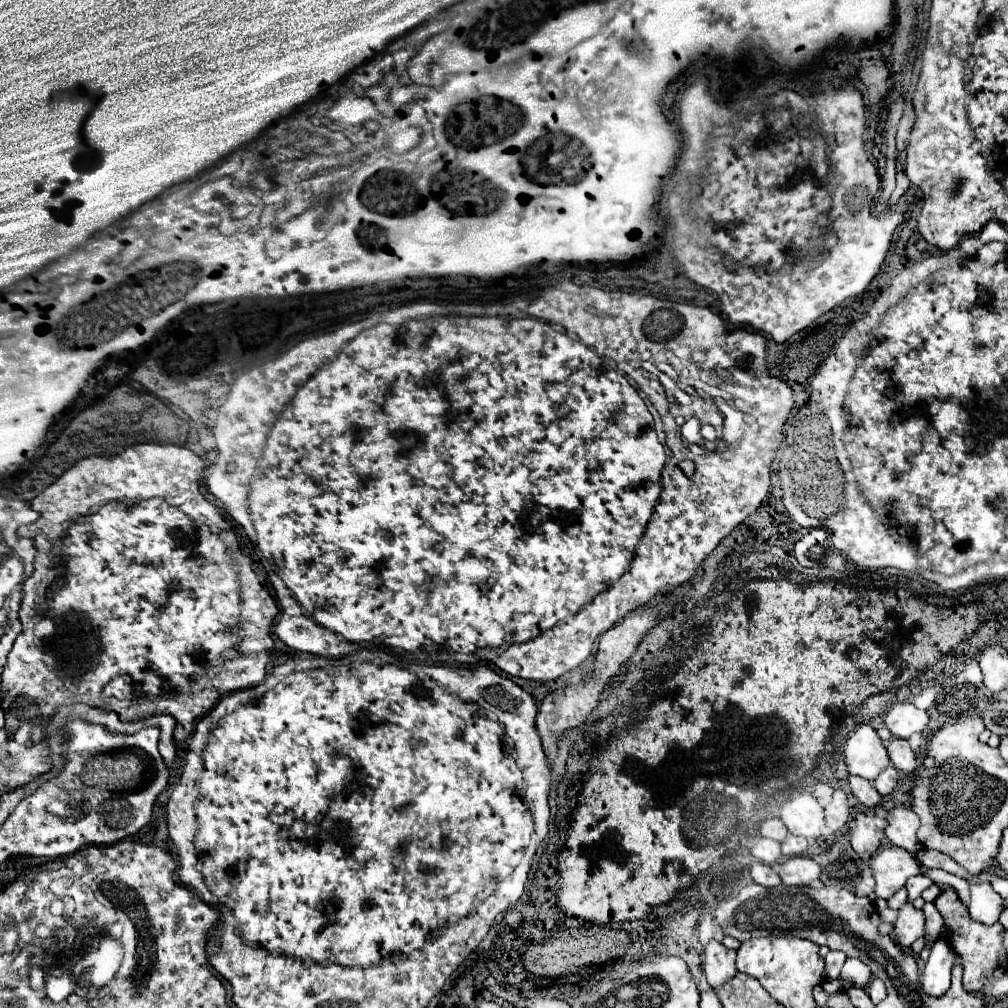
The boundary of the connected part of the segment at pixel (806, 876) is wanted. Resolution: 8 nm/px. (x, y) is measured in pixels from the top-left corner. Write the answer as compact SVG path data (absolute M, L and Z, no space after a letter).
M787 857L777 871L783 885L809 885L821 875L821 867L811 857Z

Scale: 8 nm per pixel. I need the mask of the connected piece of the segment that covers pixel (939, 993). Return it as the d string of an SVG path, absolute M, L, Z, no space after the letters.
M939 939L931 945L929 961L921 971L921 987L931 997L943 997L951 987L951 967L957 955L949 949L945 939Z

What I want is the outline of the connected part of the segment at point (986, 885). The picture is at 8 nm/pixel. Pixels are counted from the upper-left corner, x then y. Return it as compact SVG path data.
M969 881L969 887L971 887L969 915L975 921L987 923L987 925L997 921L1003 911L1003 905L1001 905L999 893L995 893L991 887L991 881L981 881L981 883Z

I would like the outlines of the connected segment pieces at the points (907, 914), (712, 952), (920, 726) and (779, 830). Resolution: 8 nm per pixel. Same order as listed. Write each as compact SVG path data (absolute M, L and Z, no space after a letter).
M905 903L899 907L897 921L893 923L893 939L901 947L911 947L911 943L917 937L923 937L925 933L925 917L923 911L915 909L911 903Z
M709 941L703 955L705 955L705 977L711 987L723 985L737 973L735 951L727 949L723 943Z
M893 703L885 713L885 725L895 737L901 739L909 739L911 735L923 731L927 723L929 723L927 713L911 703Z
M775 819L775 821L763 821L761 825L759 825L759 831L761 831L761 835L765 835L765 837L771 837L771 839L775 839L775 841L783 841L785 839L785 835L787 835L787 827L779 821L779 819Z

